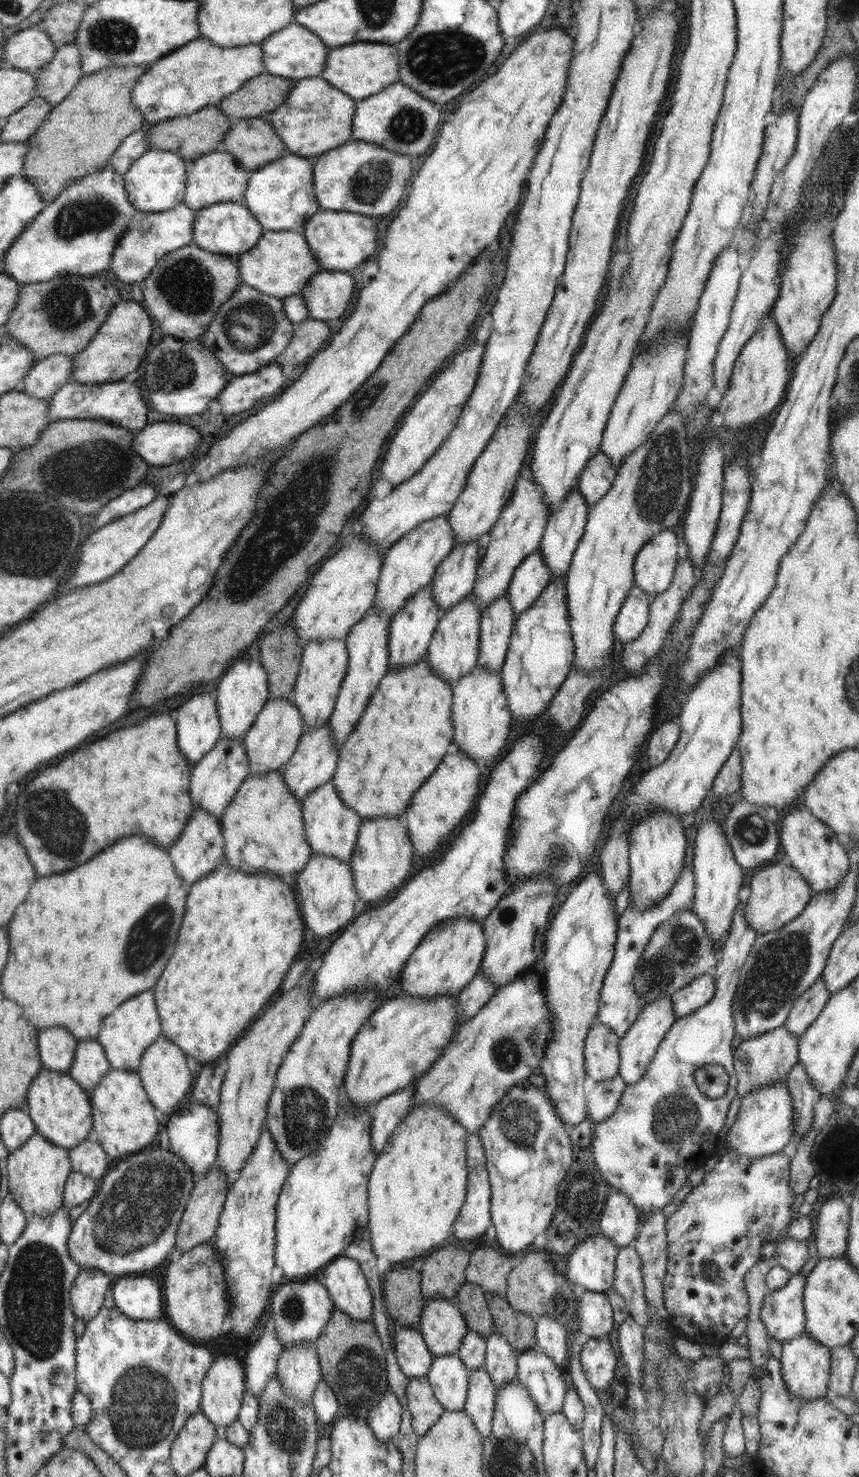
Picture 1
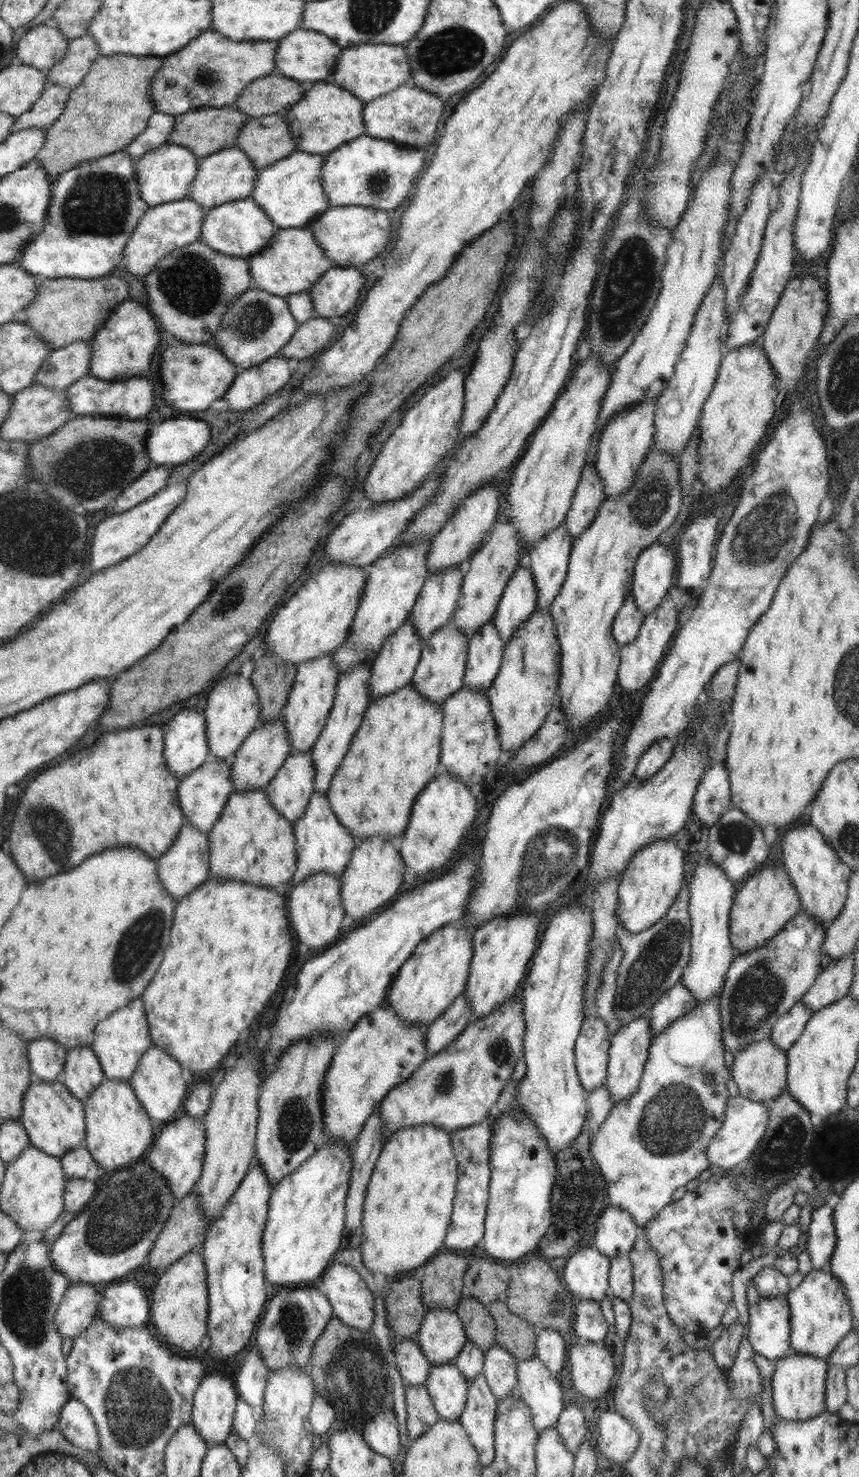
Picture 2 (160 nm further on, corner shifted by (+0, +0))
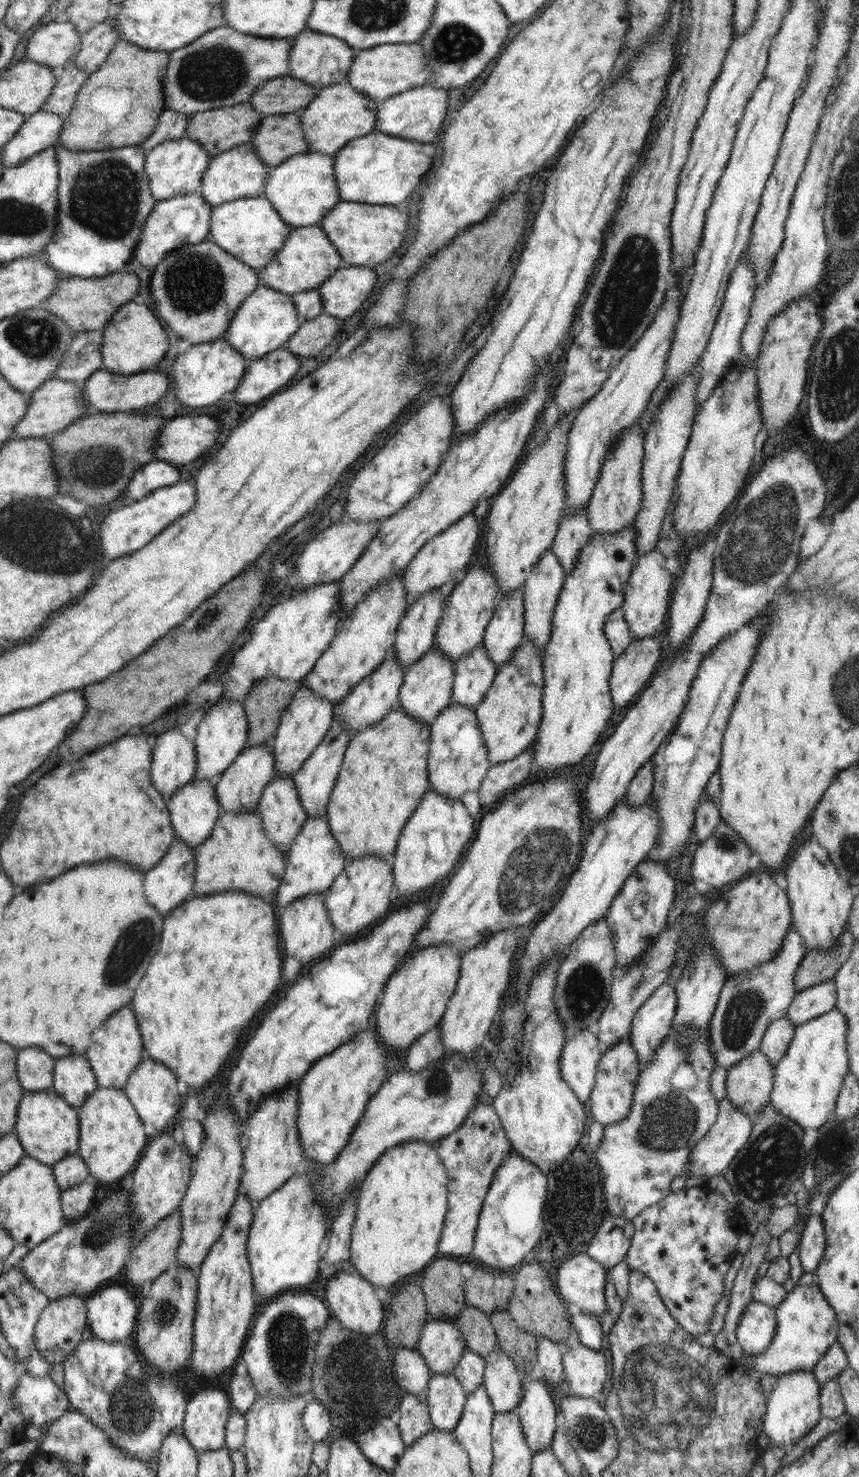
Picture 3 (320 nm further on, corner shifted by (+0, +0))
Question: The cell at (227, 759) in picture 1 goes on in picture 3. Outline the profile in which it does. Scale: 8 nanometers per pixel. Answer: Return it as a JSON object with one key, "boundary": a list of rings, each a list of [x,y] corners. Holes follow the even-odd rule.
{"boundary":[[[192,778],[190,783],[175,791],[168,800],[168,811],[170,811],[175,837],[180,841],[184,840],[188,847],[196,848],[204,843],[210,837],[218,817],[222,815],[214,785],[215,781],[200,781],[200,779]]]}

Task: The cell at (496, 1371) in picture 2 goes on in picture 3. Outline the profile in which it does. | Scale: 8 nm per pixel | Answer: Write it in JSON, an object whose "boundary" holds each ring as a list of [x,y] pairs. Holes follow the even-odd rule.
{"boundary":[[[497,1348],[485,1359],[483,1385],[494,1412],[514,1411],[522,1401],[523,1381],[516,1365]]]}

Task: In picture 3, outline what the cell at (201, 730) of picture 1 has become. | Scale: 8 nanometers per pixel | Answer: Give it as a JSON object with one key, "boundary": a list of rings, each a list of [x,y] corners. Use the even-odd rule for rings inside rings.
{"boundary":[[[176,727],[157,736],[153,748],[150,779],[156,791],[169,800],[175,791],[192,781],[196,774],[194,741]]]}

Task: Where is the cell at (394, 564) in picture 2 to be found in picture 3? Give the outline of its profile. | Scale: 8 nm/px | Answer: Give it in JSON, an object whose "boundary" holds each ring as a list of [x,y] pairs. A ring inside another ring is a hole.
{"boundary":[[[404,571],[402,575],[394,577],[392,580],[379,584],[374,590],[365,596],[365,599],[357,604],[350,616],[343,617],[337,626],[336,636],[331,640],[328,648],[318,657],[314,668],[305,676],[303,684],[313,690],[320,698],[325,698],[332,704],[339,703],[351,690],[387,659],[390,650],[393,648],[397,628],[400,619],[405,614],[408,604],[407,592],[404,588]]]}

